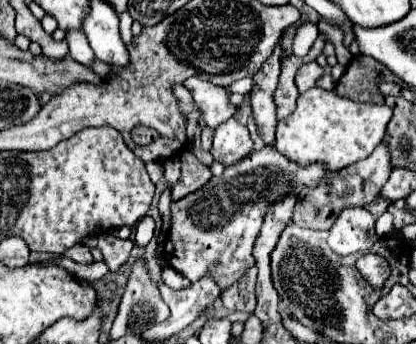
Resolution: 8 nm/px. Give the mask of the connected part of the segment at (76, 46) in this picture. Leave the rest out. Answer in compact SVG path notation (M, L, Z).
M74 29L72 33L66 33L66 41L70 45L70 57L82 65L90 65L94 59L94 53L80 29Z

